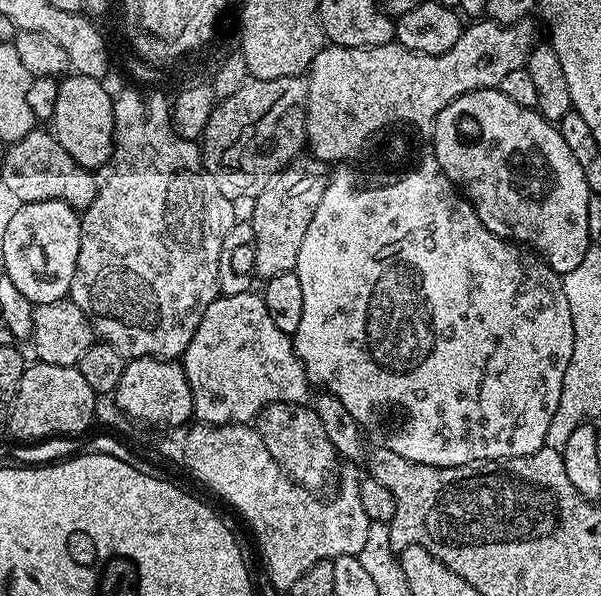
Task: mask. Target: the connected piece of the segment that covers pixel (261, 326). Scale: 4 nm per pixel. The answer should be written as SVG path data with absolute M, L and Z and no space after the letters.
M252 290L238 295L221 295L203 313L203 321L199 321L199 329L195 329L195 337L191 337L191 345L187 345L183 356L185 376L193 398L193 419L202 423L247 423L252 424L257 414L268 403L304 404L311 390L309 376L305 374L305 366L293 348L290 336L283 334L275 321L271 321L271 313L267 313L267 305L260 294L253 295Z

